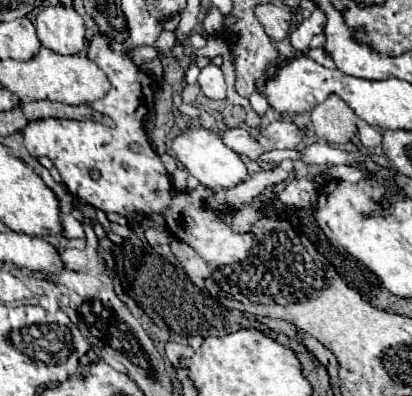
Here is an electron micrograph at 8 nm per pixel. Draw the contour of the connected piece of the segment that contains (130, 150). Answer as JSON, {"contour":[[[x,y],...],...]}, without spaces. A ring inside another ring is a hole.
{"contour":[[[101,33],[91,39],[87,57],[95,61],[111,81],[111,91],[103,99],[95,101],[93,109],[109,115],[115,121],[115,127],[107,127],[95,121],[69,119],[31,121],[23,129],[27,151],[33,157],[49,157],[61,173],[63,183],[71,195],[83,199],[95,209],[101,209],[105,213],[119,213],[127,217],[131,225],[143,221],[145,217],[161,215],[167,223],[167,229],[177,239],[171,241],[171,248],[169,244],[161,245],[160,251],[163,255],[170,255],[173,251],[195,285],[203,285],[203,281],[211,277],[211,269],[221,269],[225,265],[247,259],[255,243],[255,235],[235,233],[225,223],[225,219],[213,213],[207,207],[209,195],[213,195],[213,191],[205,185],[177,193],[171,185],[165,165],[151,147],[149,137],[143,131],[143,117],[153,105],[155,81],[147,77],[139,67],[135,67],[127,53],[111,51],[107,37]]]}

